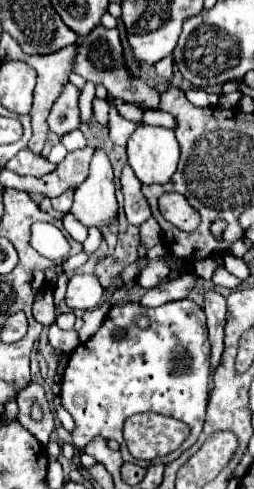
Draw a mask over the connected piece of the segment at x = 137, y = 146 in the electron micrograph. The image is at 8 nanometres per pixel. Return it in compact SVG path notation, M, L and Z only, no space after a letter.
M139 123L127 141L127 161L141 183L167 183L179 161L173 129Z

